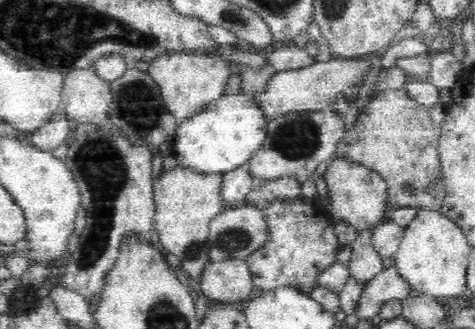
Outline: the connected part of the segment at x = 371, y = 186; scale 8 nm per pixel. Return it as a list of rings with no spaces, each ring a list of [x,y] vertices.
[[[335,155],[323,175],[330,194],[330,205],[325,207],[330,221],[345,221],[357,227],[373,227],[384,222],[387,181],[375,169],[345,155]]]

